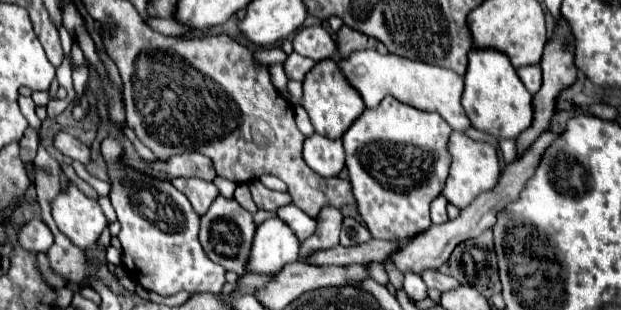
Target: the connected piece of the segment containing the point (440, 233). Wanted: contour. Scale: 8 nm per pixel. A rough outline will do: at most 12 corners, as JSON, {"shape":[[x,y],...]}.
{"shape":[[551,131],[505,167],[455,221],[433,225],[391,255],[401,273],[439,269],[461,241],[493,227],[519,197]]}

